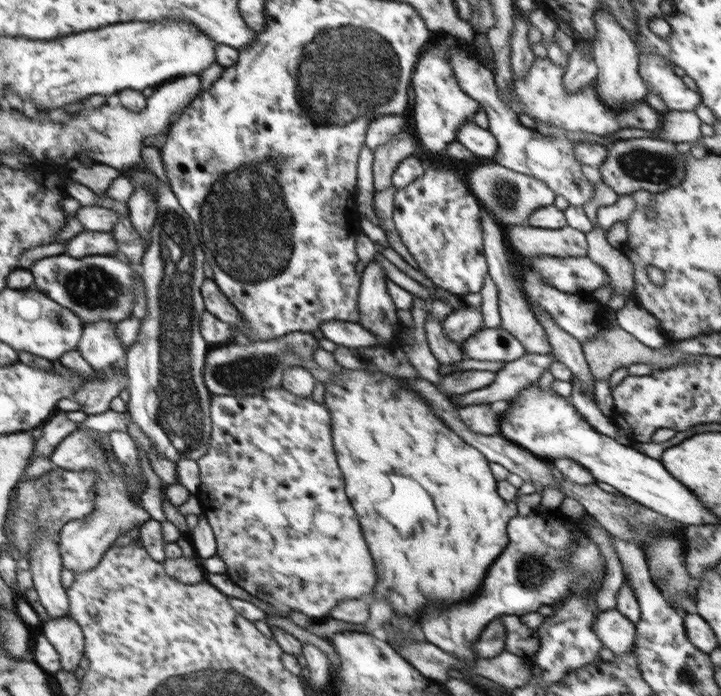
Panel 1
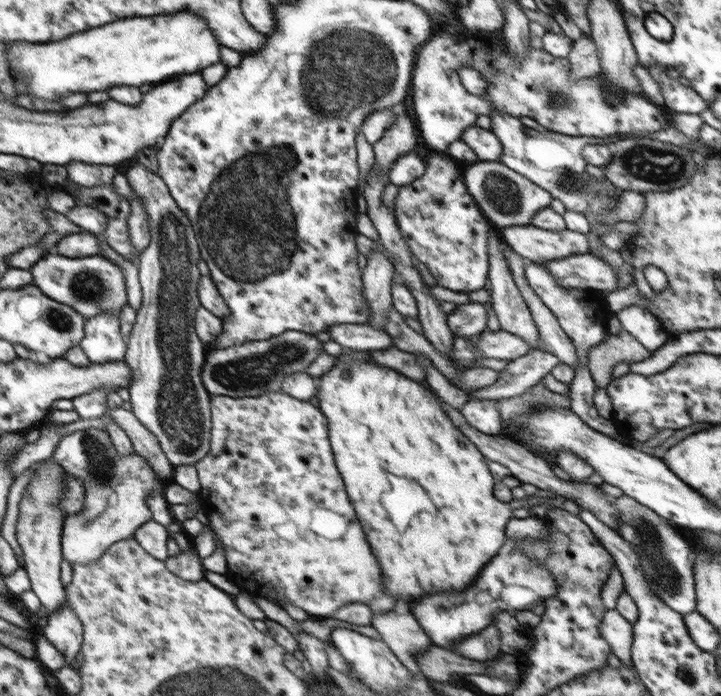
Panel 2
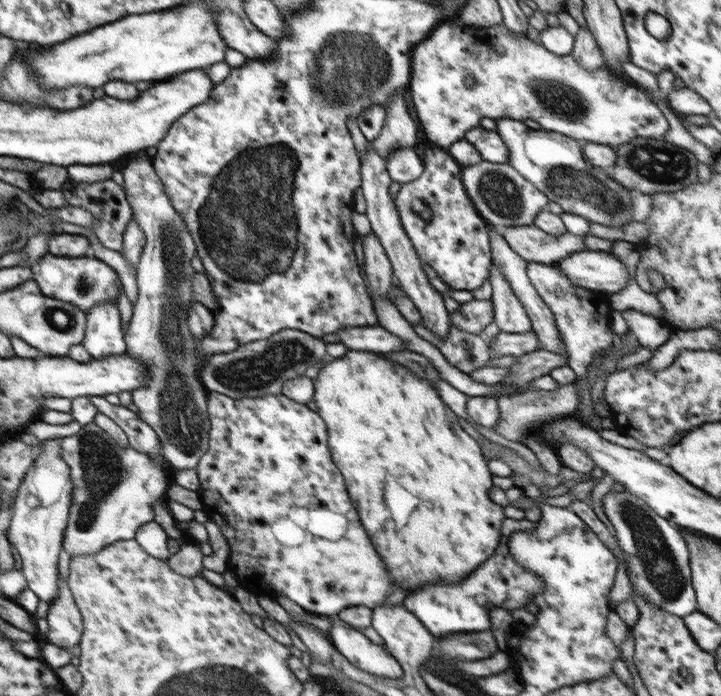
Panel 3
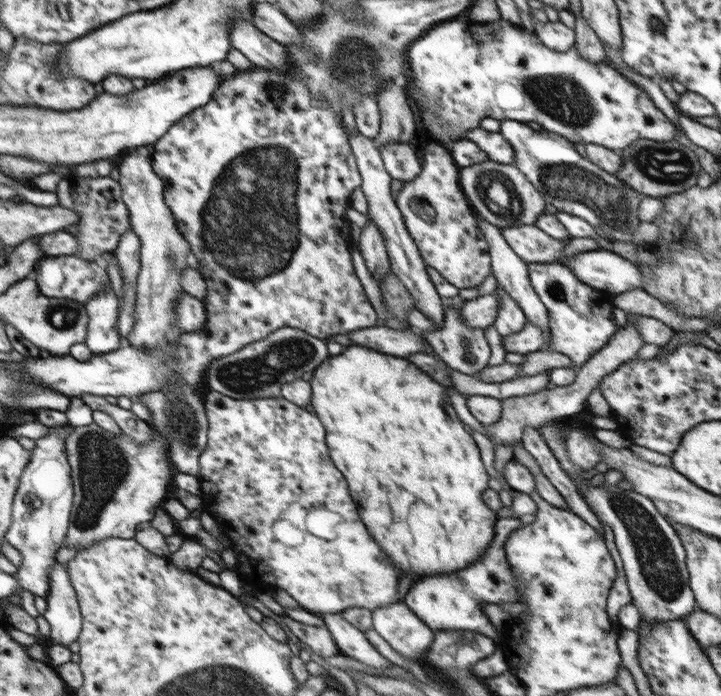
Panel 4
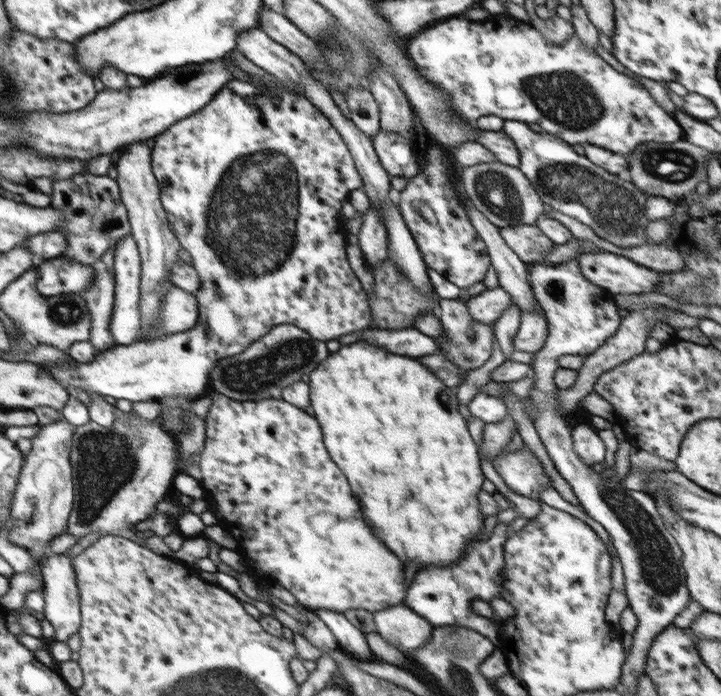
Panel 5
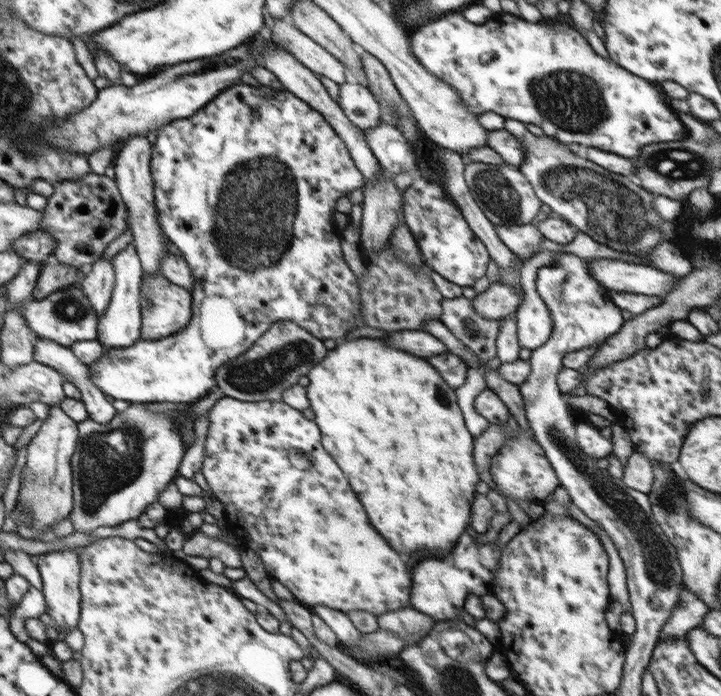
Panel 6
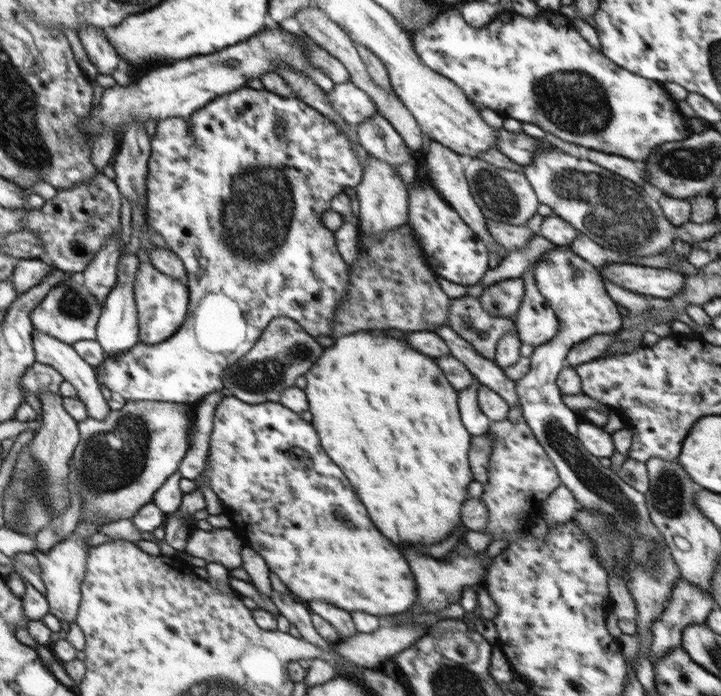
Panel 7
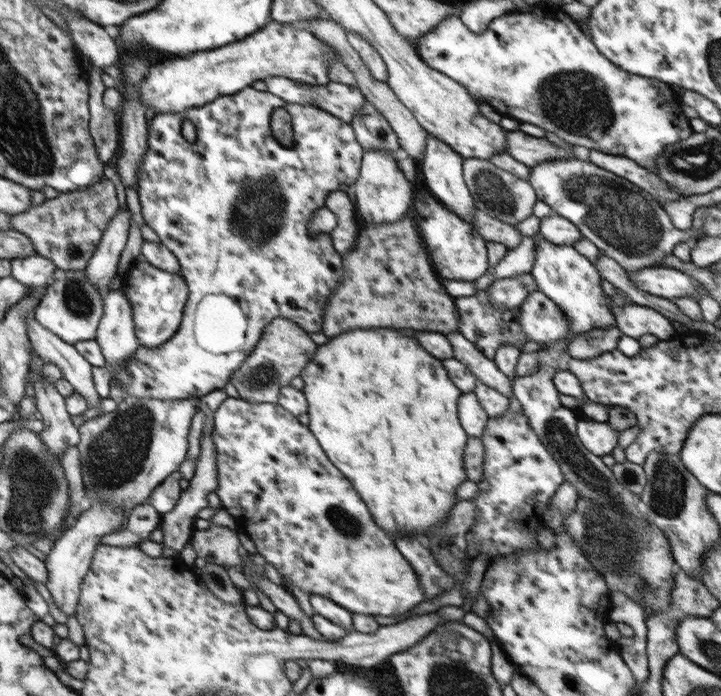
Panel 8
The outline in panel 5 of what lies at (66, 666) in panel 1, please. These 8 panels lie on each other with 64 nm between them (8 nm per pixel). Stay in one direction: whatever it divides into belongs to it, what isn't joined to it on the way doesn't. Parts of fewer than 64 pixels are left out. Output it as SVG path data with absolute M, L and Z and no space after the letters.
M49 554L42 563L43 572L43 597L45 607L44 618L54 627L54 640L66 642L72 634L78 632L81 625L81 606L78 587L76 586L75 559L70 559L64 554Z

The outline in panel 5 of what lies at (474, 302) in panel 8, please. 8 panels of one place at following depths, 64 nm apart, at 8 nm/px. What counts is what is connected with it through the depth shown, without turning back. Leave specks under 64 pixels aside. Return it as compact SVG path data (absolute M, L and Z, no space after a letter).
M440 299L441 315L438 317L447 338L434 338L439 344L438 352L443 353L465 374L480 368L490 357L493 351L495 328L493 324L482 324L470 316L467 303L456 299Z

